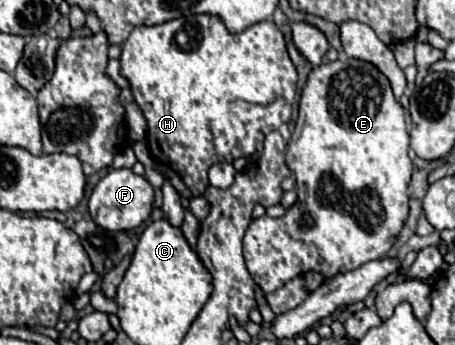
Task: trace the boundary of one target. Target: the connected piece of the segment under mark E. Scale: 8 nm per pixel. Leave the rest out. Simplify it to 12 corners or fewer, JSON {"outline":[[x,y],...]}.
{"outline":[[311,70],[287,144],[297,202],[253,220],[265,294],[383,258],[409,216],[389,80]]}

